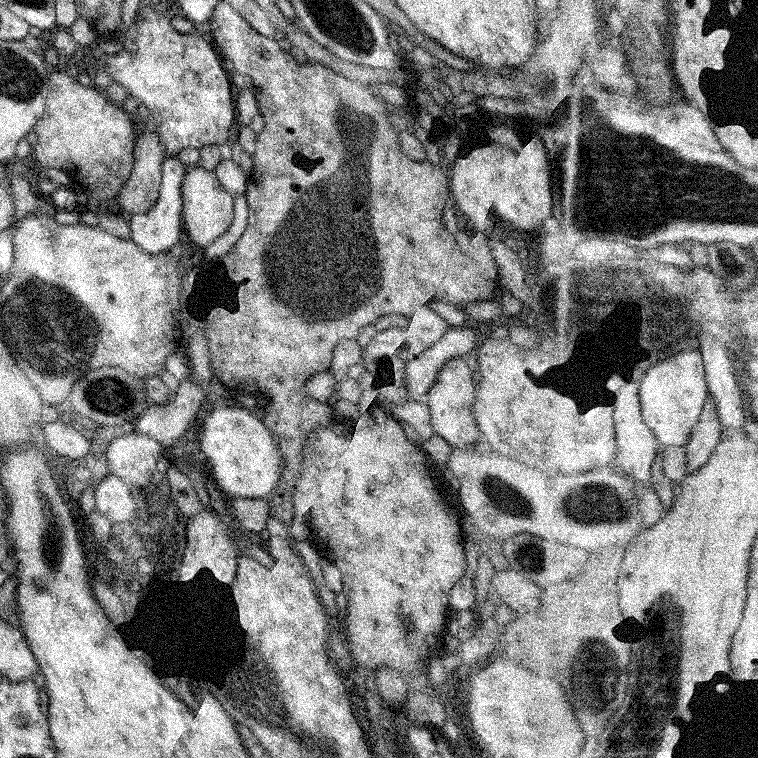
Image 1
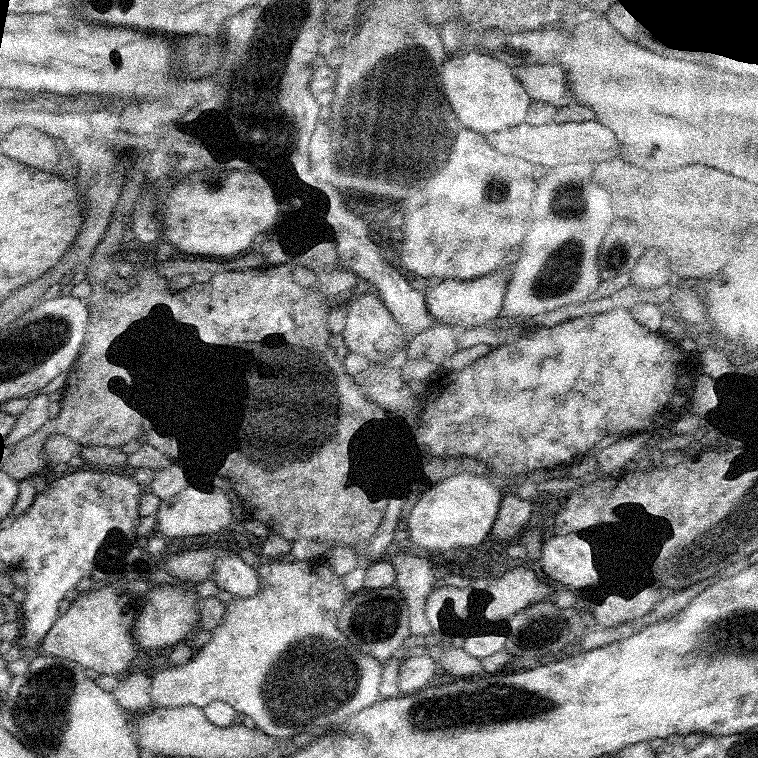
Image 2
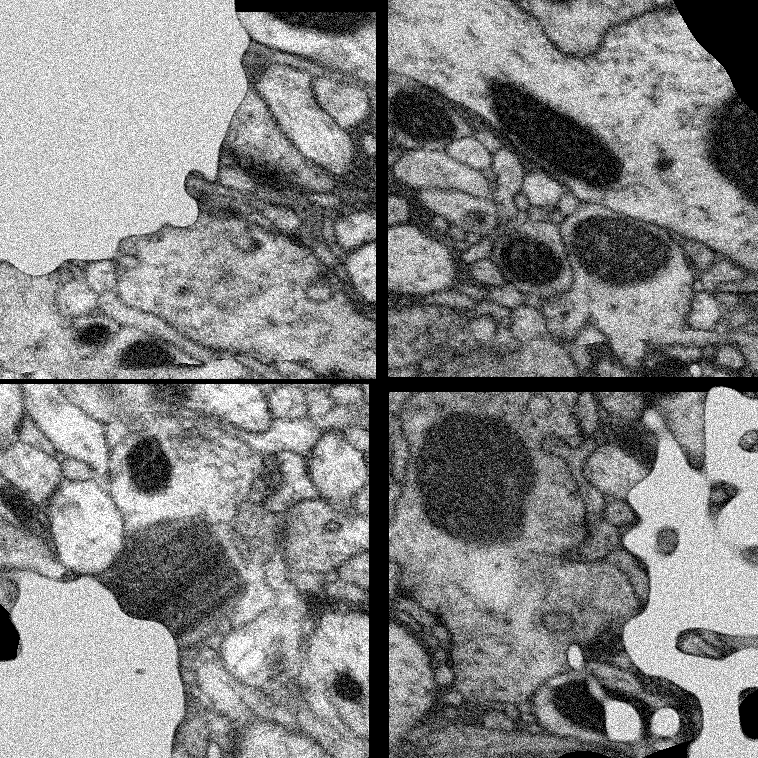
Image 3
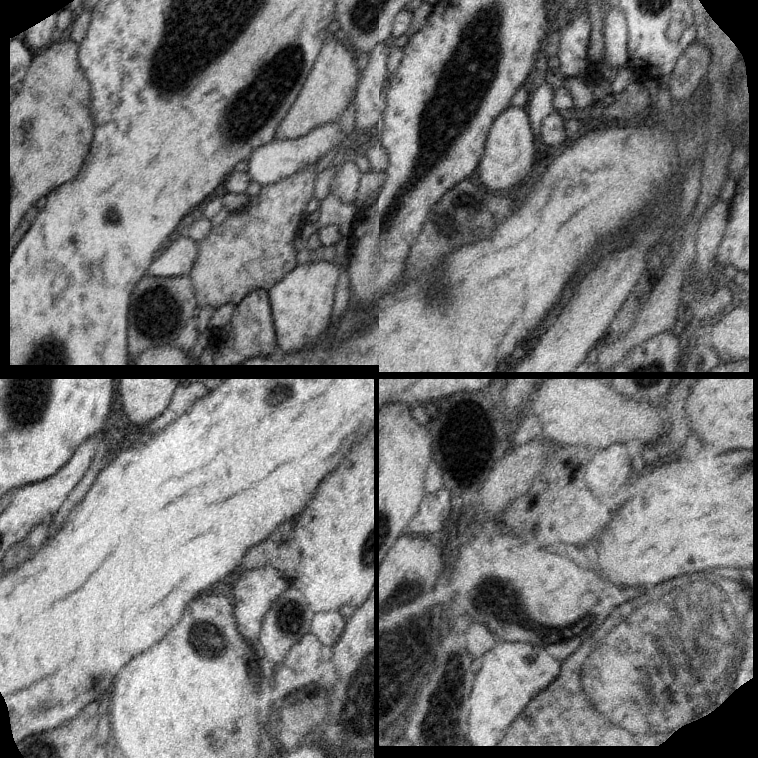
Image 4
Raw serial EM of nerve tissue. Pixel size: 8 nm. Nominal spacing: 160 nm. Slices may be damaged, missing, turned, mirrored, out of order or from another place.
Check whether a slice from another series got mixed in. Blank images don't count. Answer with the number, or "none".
none

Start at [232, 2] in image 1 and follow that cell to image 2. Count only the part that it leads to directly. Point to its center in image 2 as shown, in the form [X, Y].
[34, 419]

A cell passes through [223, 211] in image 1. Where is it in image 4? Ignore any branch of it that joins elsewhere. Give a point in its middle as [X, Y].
[508, 152]

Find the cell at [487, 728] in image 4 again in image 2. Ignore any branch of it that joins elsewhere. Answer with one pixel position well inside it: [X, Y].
[484, 91]

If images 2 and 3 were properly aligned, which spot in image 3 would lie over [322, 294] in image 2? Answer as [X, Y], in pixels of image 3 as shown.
[345, 516]

